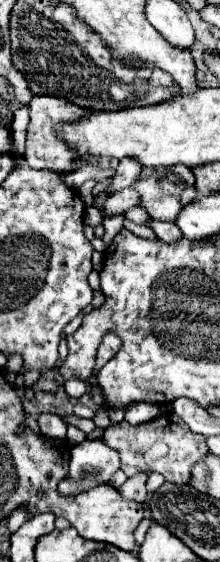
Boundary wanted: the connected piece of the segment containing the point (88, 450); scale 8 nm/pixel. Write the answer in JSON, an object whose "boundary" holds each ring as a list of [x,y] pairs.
{"boundary":[[[84,440],[72,448],[70,476],[58,484],[60,492],[76,494],[94,488],[96,484],[110,482],[110,476],[120,468],[118,452],[104,442]]]}

